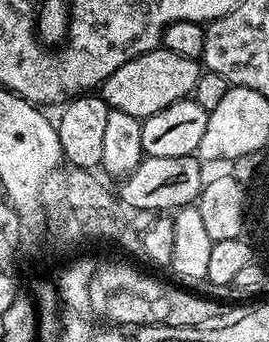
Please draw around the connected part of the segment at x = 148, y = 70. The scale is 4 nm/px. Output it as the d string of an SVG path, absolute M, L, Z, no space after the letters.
M159 48L128 60L124 68L116 68L116 72L112 72L112 76L102 83L100 97L112 110L144 119L160 112L160 108L168 108L168 104L176 104L176 100L191 97L199 75L200 66L195 59L176 56L176 52Z

